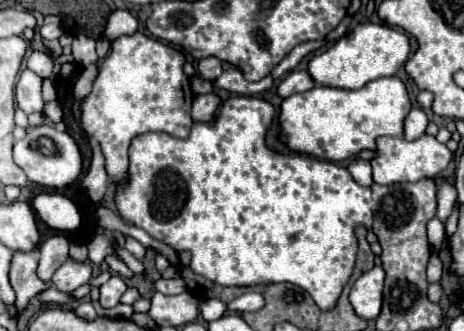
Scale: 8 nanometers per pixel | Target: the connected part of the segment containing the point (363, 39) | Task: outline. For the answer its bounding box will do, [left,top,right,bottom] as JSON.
[309,22,411,90]

